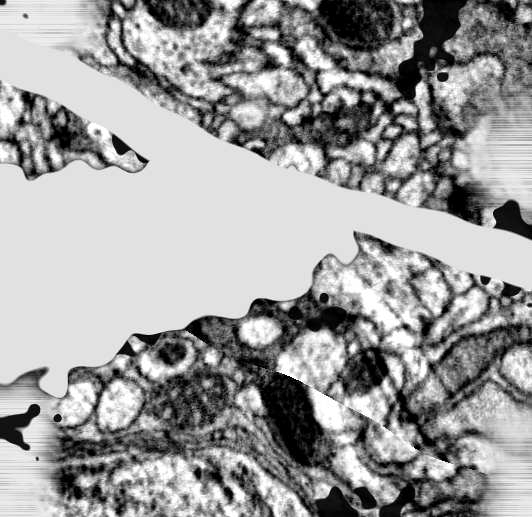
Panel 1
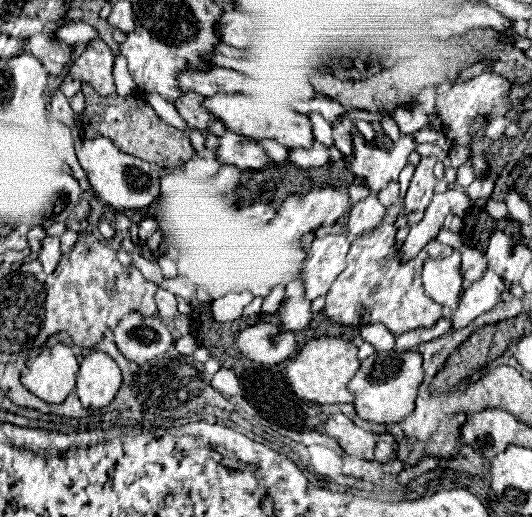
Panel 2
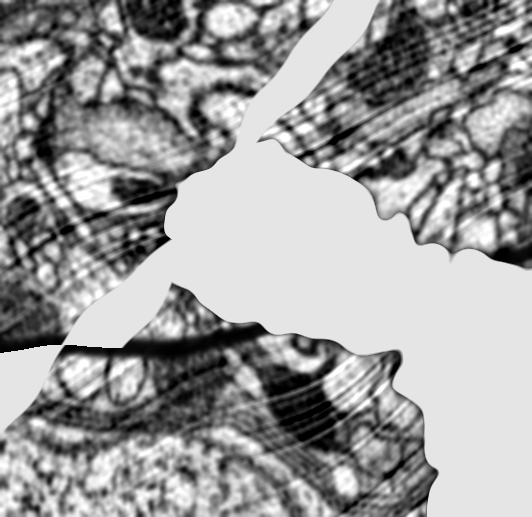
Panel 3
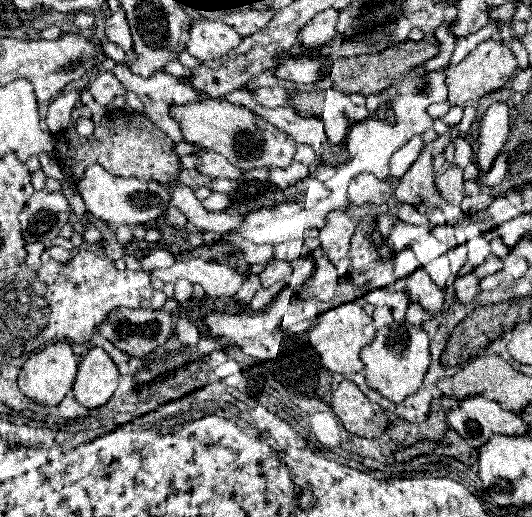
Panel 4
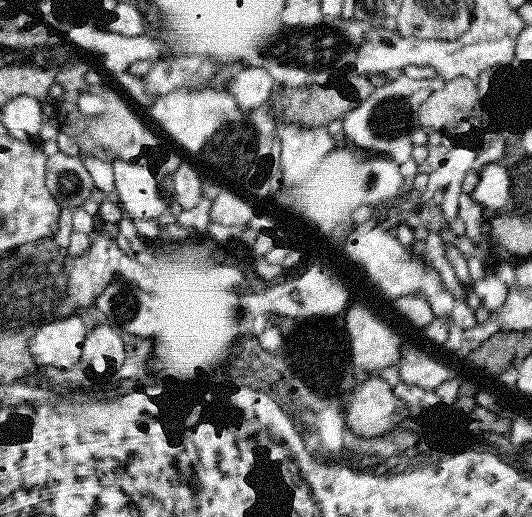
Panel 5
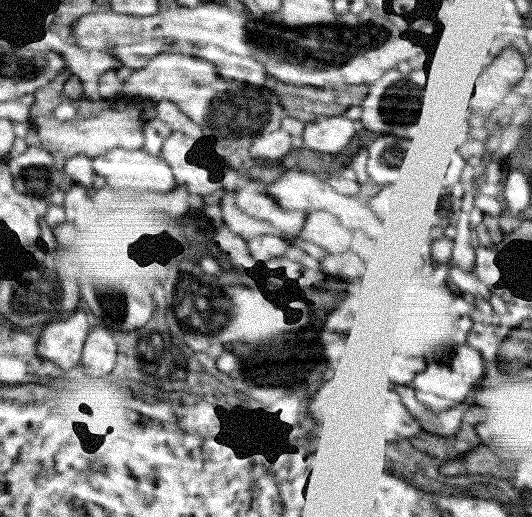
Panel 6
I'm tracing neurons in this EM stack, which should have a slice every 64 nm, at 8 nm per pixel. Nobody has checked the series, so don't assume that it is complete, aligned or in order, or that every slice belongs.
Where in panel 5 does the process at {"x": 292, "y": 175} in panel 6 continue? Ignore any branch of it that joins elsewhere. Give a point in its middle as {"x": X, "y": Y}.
{"x": 389, "y": 273}

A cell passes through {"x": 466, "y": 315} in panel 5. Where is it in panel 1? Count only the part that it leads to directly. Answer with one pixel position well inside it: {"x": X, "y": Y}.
{"x": 466, "y": 308}

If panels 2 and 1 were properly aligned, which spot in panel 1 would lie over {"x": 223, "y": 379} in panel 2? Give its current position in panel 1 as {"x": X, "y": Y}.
{"x": 248, "y": 389}

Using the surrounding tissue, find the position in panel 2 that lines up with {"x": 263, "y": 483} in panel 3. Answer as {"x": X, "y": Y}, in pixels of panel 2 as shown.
{"x": 238, "y": 461}

